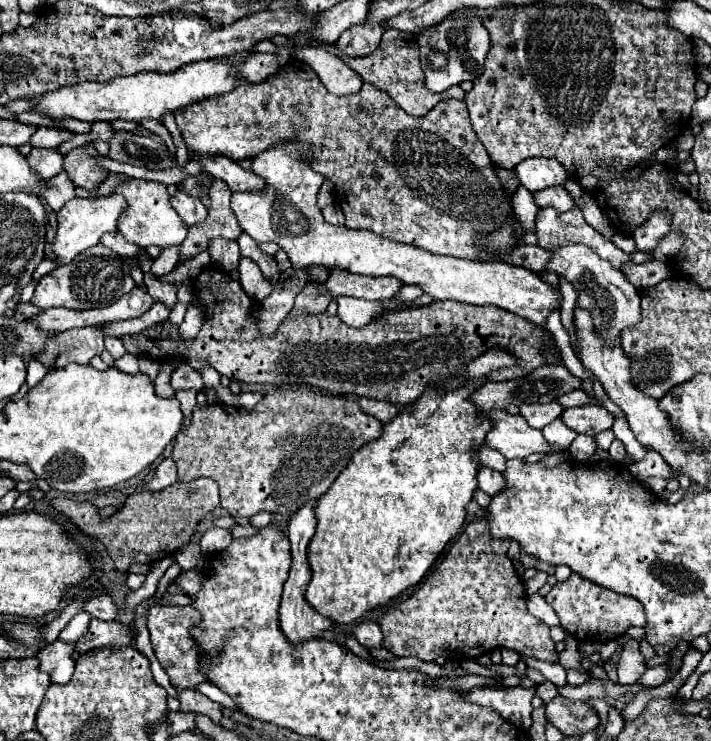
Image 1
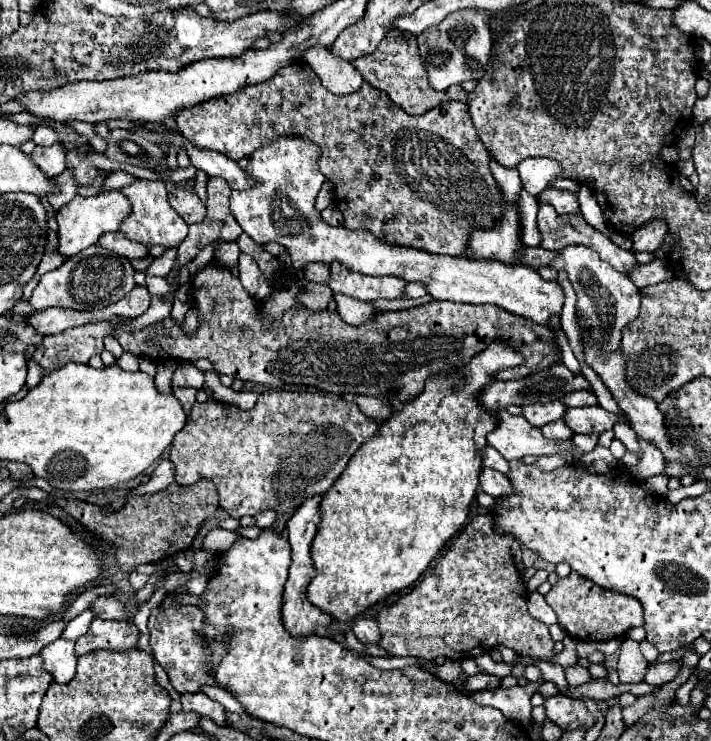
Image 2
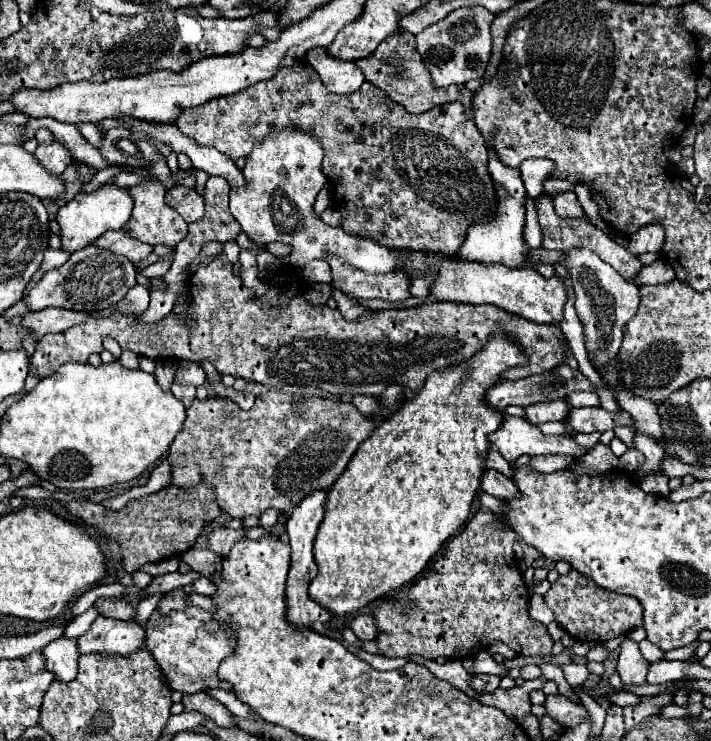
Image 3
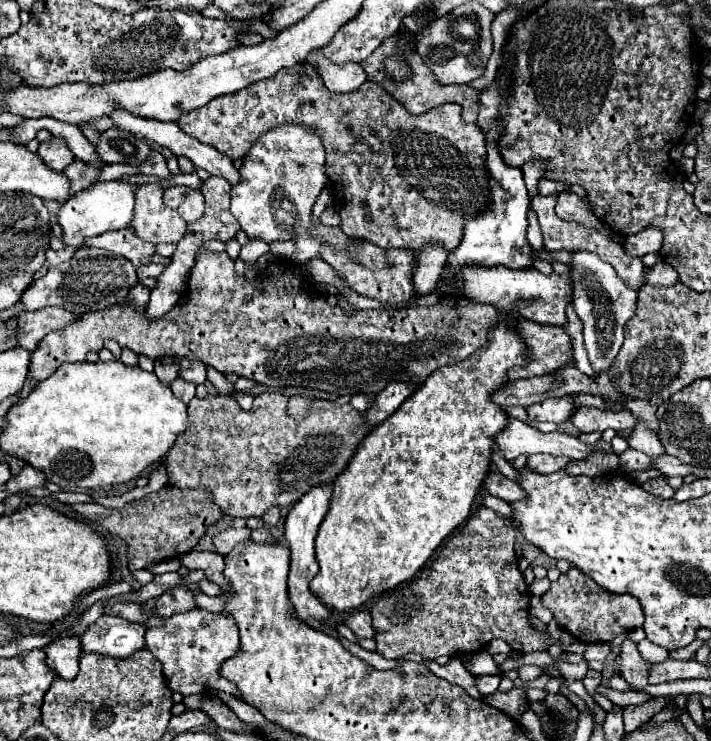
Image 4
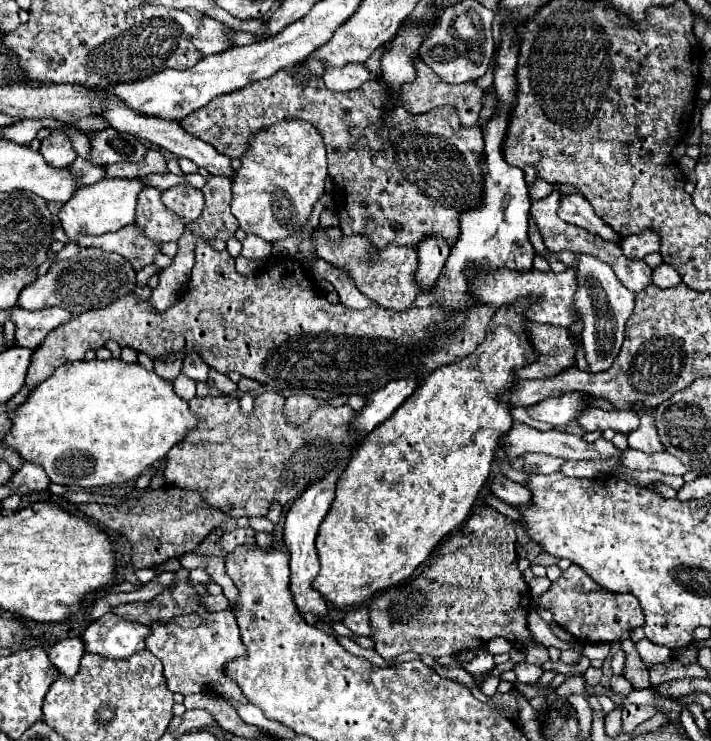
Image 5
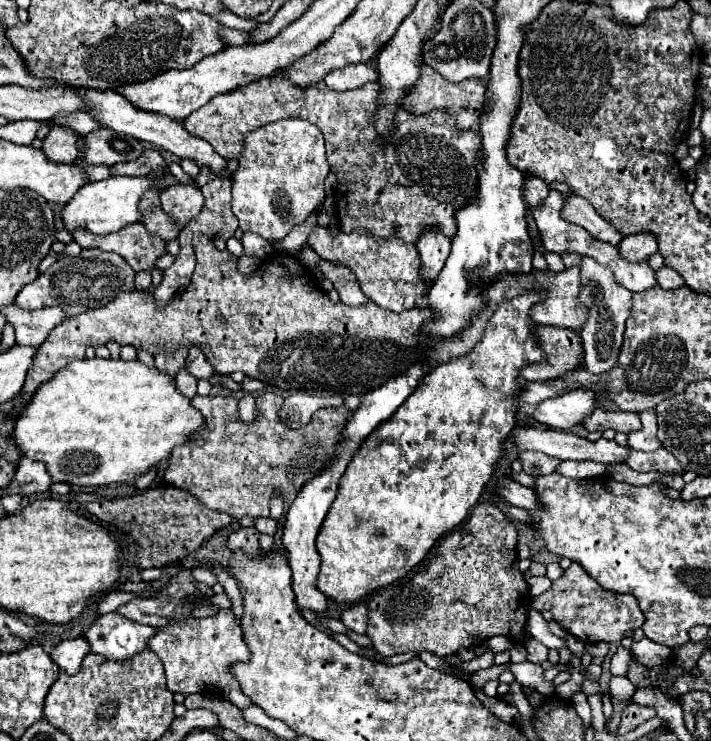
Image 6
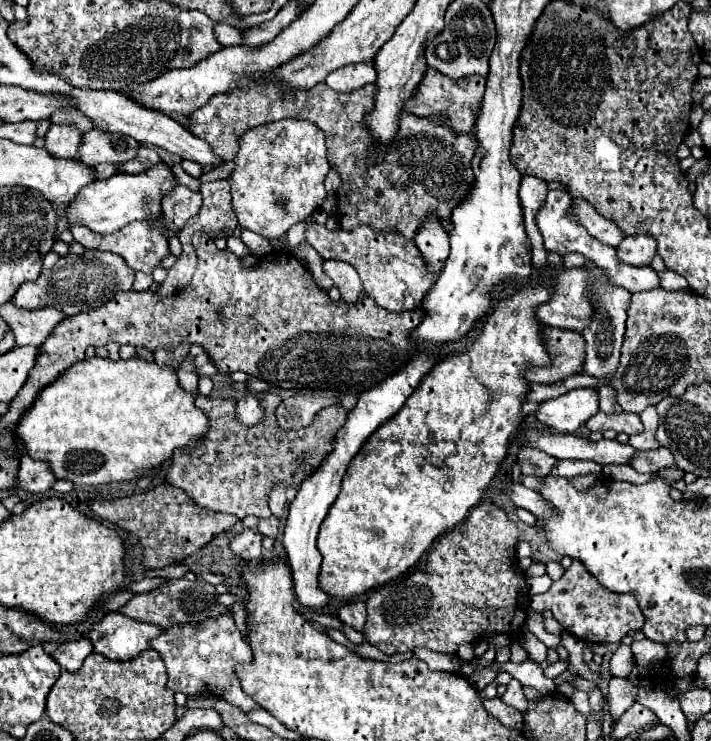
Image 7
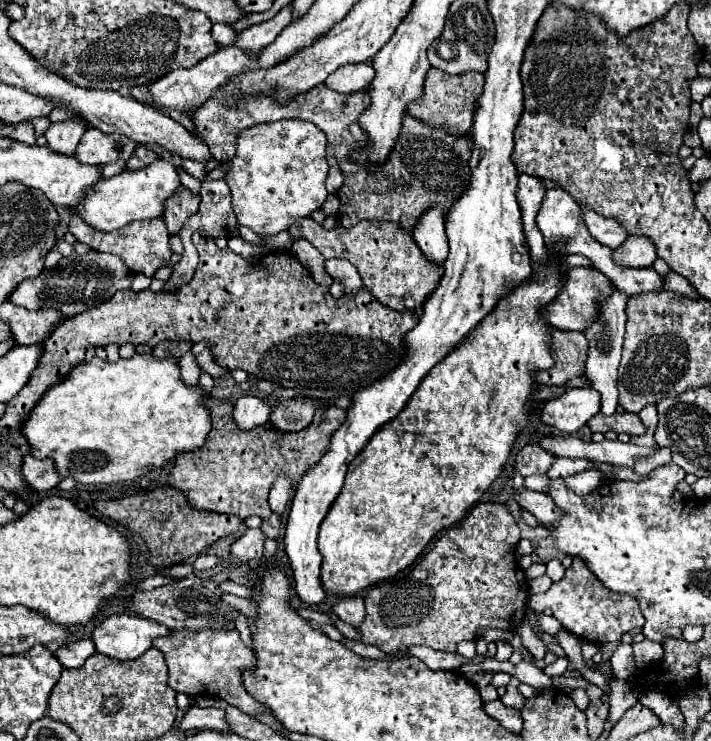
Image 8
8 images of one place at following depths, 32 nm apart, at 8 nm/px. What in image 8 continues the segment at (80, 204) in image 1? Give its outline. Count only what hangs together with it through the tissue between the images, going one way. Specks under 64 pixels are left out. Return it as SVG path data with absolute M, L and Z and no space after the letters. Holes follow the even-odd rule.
M158 158L140 170L124 170L122 174L116 174L112 178L102 178L96 184L96 190L92 190L92 194L88 194L88 202L84 202L84 206L76 206L76 212L90 226L94 226L102 232L110 232L110 230L122 228L134 220L162 218L166 200L170 196L174 196L180 186L182 184L180 184L176 166L170 160Z

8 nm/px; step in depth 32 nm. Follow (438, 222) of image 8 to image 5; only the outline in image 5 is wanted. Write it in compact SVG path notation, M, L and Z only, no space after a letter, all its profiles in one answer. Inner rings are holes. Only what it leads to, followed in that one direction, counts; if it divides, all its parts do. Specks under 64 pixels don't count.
M434 236L434 238L424 238L418 246L418 282L422 286L422 290L430 290L432 282L436 282L436 278L440 276L440 270L444 268L444 262L450 254L450 246L444 238Z

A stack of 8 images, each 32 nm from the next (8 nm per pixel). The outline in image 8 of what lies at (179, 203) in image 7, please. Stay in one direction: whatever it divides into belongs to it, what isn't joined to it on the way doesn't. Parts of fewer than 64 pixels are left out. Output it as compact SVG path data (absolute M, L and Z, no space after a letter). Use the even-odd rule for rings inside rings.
M180 188L172 198L168 198L166 212L164 212L164 222L168 226L168 232L178 234L178 230L182 228L186 218L196 214L198 204L200 204L200 196L194 196L186 188Z

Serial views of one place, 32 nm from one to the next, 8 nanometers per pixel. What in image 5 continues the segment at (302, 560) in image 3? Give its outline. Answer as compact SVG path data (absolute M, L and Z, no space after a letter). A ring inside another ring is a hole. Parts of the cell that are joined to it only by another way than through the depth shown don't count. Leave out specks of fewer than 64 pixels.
M342 458L342 460L334 466L332 472L328 472L328 474L326 474L324 478L320 478L320 480L314 480L314 482L296 498L296 502L290 506L290 510L288 510L288 514L286 514L284 544L286 544L288 552L290 552L290 570L292 570L292 574L290 574L290 590L292 590L292 594L294 594L294 602L296 602L296 606L298 606L298 610L300 610L302 616L304 616L306 612L310 612L310 614L314 614L314 616L324 616L324 614L326 614L326 600L324 600L324 596L322 596L318 590L314 590L314 586L312 586L312 582L314 582L314 578L316 578L316 574L318 574L318 562L320 562L314 542L316 542L318 528L320 528L324 516L328 514L332 502L334 502L336 482L338 482L340 474L344 472L348 460L350 460L350 458Z

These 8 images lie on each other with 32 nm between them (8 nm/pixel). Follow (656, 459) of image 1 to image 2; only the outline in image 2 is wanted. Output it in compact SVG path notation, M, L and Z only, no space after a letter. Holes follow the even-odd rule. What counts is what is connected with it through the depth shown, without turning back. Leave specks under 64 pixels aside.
M638 438L638 444L640 444L640 450L642 450L642 462L638 466L634 466L632 474L642 482L650 476L656 476L656 474L664 474L664 456L662 452L652 444L652 442L644 442Z

